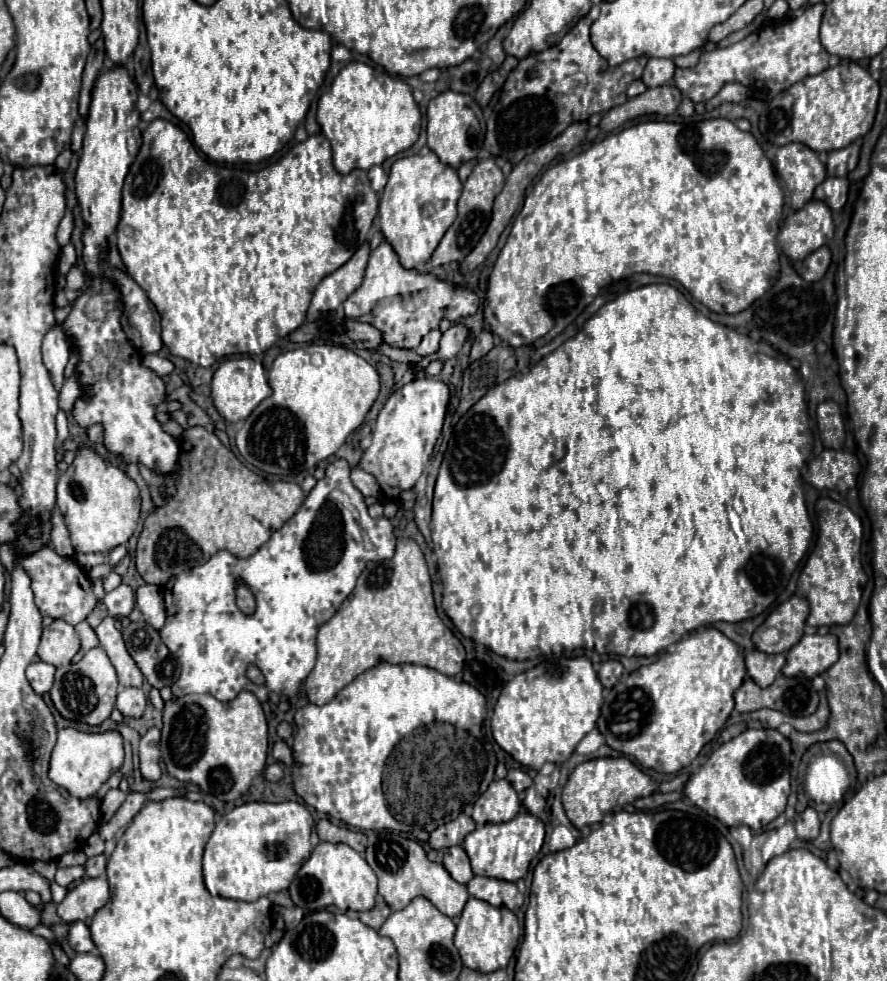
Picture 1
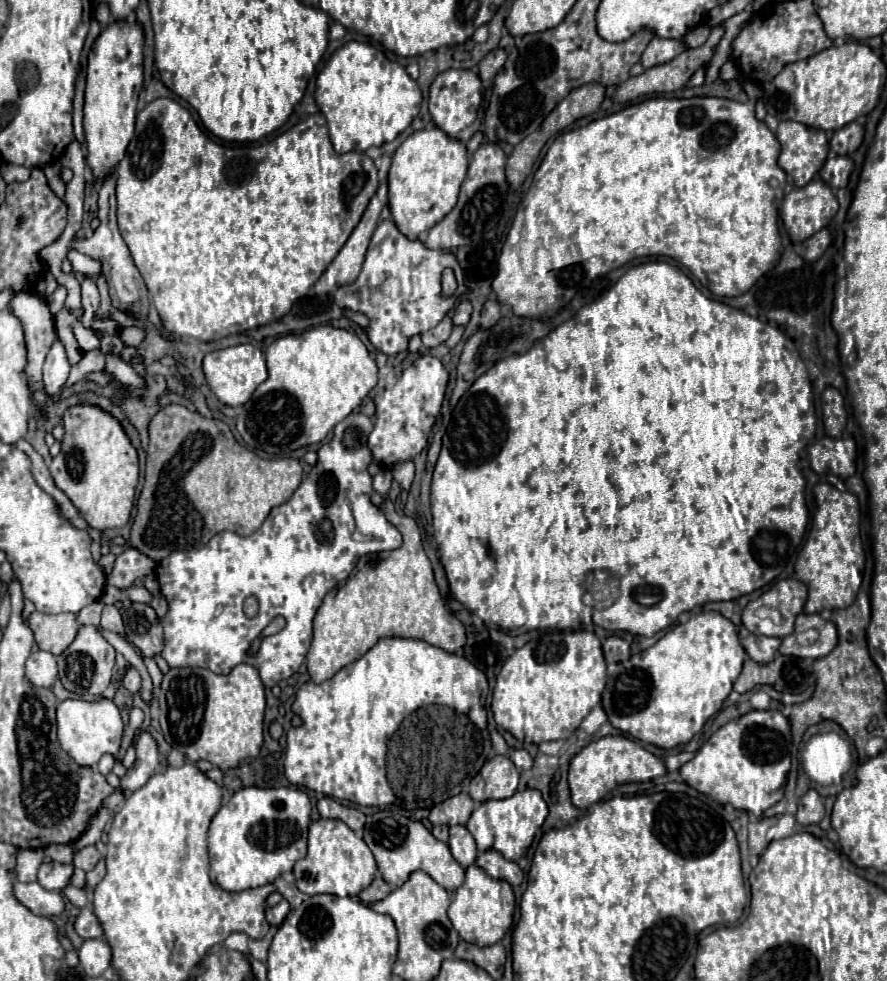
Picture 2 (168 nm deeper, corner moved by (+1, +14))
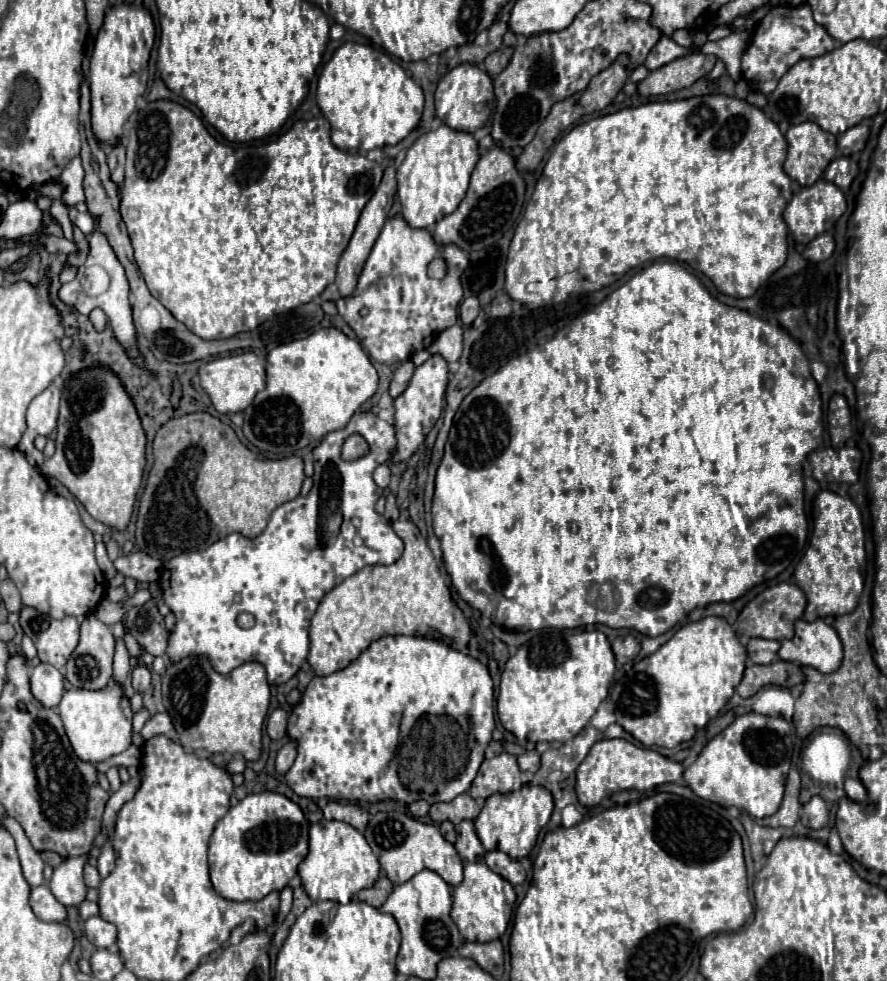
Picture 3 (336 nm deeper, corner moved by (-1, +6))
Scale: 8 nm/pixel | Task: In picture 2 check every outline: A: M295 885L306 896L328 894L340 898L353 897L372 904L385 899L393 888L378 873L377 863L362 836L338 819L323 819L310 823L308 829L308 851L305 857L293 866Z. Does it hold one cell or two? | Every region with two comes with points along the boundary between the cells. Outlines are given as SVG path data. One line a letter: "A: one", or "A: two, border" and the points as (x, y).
A: two, border (377, 871), (371, 882), (357, 897)

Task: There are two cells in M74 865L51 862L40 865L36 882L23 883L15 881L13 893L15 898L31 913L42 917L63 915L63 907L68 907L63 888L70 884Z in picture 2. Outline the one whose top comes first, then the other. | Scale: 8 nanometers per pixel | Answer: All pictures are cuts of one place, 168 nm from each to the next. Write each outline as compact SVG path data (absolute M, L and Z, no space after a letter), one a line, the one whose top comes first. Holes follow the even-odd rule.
M51 862L40 865L36 882L48 889L48 891L63 892L63 888L70 884L71 874L74 865L64 865L62 863Z
M15 881L13 884L15 898L31 913L42 917L63 915L63 907L68 907L64 895L59 891L48 891L38 882L23 883Z

